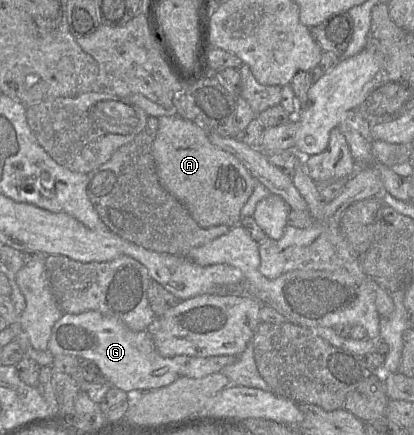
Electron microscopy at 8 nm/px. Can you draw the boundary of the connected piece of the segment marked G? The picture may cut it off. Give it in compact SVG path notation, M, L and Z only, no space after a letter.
M98 311L64 313L52 328L48 350L53 356L72 355L93 362L110 387L126 393L132 390L156 390L168 386L179 377L203 378L220 372L223 367L238 359L237 356L229 355L205 358L186 355L163 357L157 352L149 330L134 332L118 319Z

